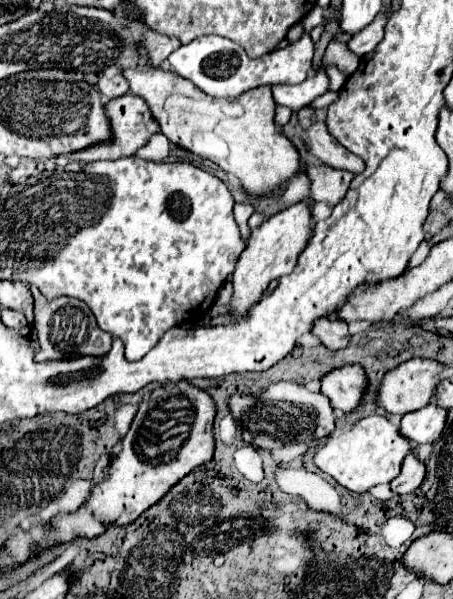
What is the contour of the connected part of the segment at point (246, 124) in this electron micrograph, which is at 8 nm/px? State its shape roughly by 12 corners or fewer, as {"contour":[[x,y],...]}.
{"contour":[[145,56],[123,74],[173,144],[251,196],[301,170],[271,86],[207,96]]}

